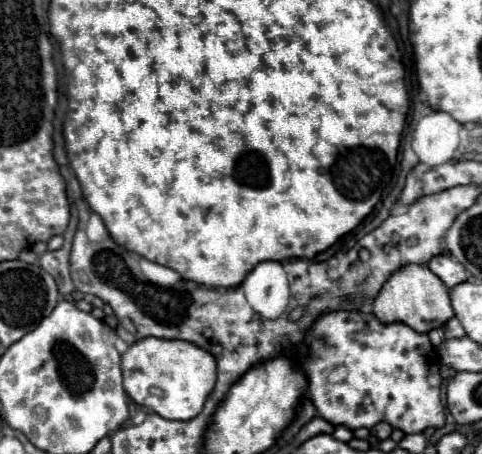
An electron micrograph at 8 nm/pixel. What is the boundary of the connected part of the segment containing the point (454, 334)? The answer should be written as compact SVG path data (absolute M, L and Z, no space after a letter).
M453 317L451 321L447 321L447 325L443 325L443 331L445 331L445 337L447 339L459 339L459 337L465 335L465 329L457 321L457 317Z

